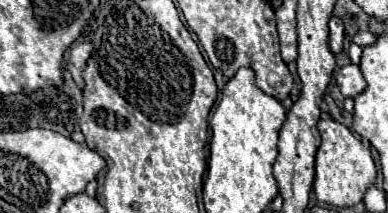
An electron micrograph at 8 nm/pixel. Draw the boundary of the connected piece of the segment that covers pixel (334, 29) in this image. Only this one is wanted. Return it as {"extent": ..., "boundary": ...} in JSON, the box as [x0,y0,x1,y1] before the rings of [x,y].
{"extent":[329,17,345,55],"boundary":[[[331,17],[331,21],[329,21],[329,51],[333,55],[343,51],[343,37],[345,37],[343,21],[339,17]]]}

